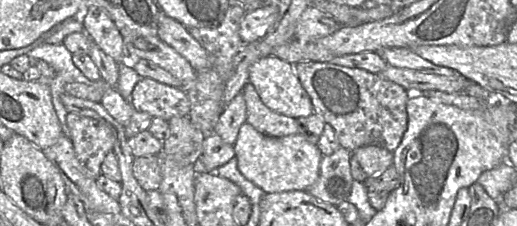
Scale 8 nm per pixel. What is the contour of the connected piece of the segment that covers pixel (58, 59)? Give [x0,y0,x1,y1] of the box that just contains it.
[28,43,88,138]

